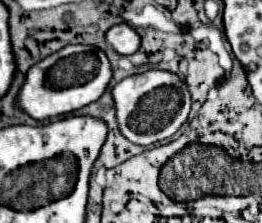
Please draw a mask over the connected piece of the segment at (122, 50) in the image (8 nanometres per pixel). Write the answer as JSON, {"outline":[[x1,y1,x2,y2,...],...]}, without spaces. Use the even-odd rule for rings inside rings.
{"outline":[[120,23,108,29,106,39,114,47,114,51,120,55,132,55,140,49,140,35,128,23]]}

